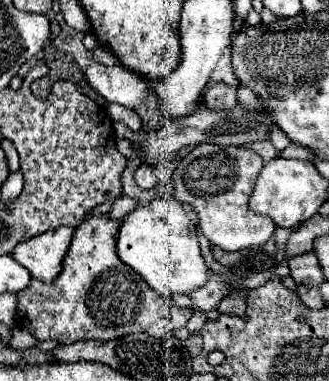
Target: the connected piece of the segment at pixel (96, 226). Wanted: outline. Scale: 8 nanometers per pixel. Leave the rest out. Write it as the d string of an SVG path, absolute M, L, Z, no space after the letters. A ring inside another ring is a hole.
M107 215L85 217L75 229L63 259L63 271L51 283L33 277L31 283L17 293L17 325L39 341L51 339L59 341L59 345L81 339L111 341L129 333L149 333L163 339L185 327L193 311L189 307L177 307L171 299L151 291L151 287L117 257L117 231L117 219L109 219Z

